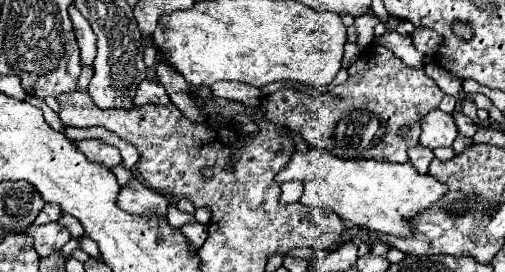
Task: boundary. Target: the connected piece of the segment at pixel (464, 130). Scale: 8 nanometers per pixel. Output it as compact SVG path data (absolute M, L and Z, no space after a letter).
M455 110L455 112L453 112L453 116L455 116L453 120L455 120L455 126L457 126L459 134L463 134L463 136L469 136L469 138L471 138L471 136L477 132L477 128L479 128L479 126L477 126L469 116L465 116L461 110Z

